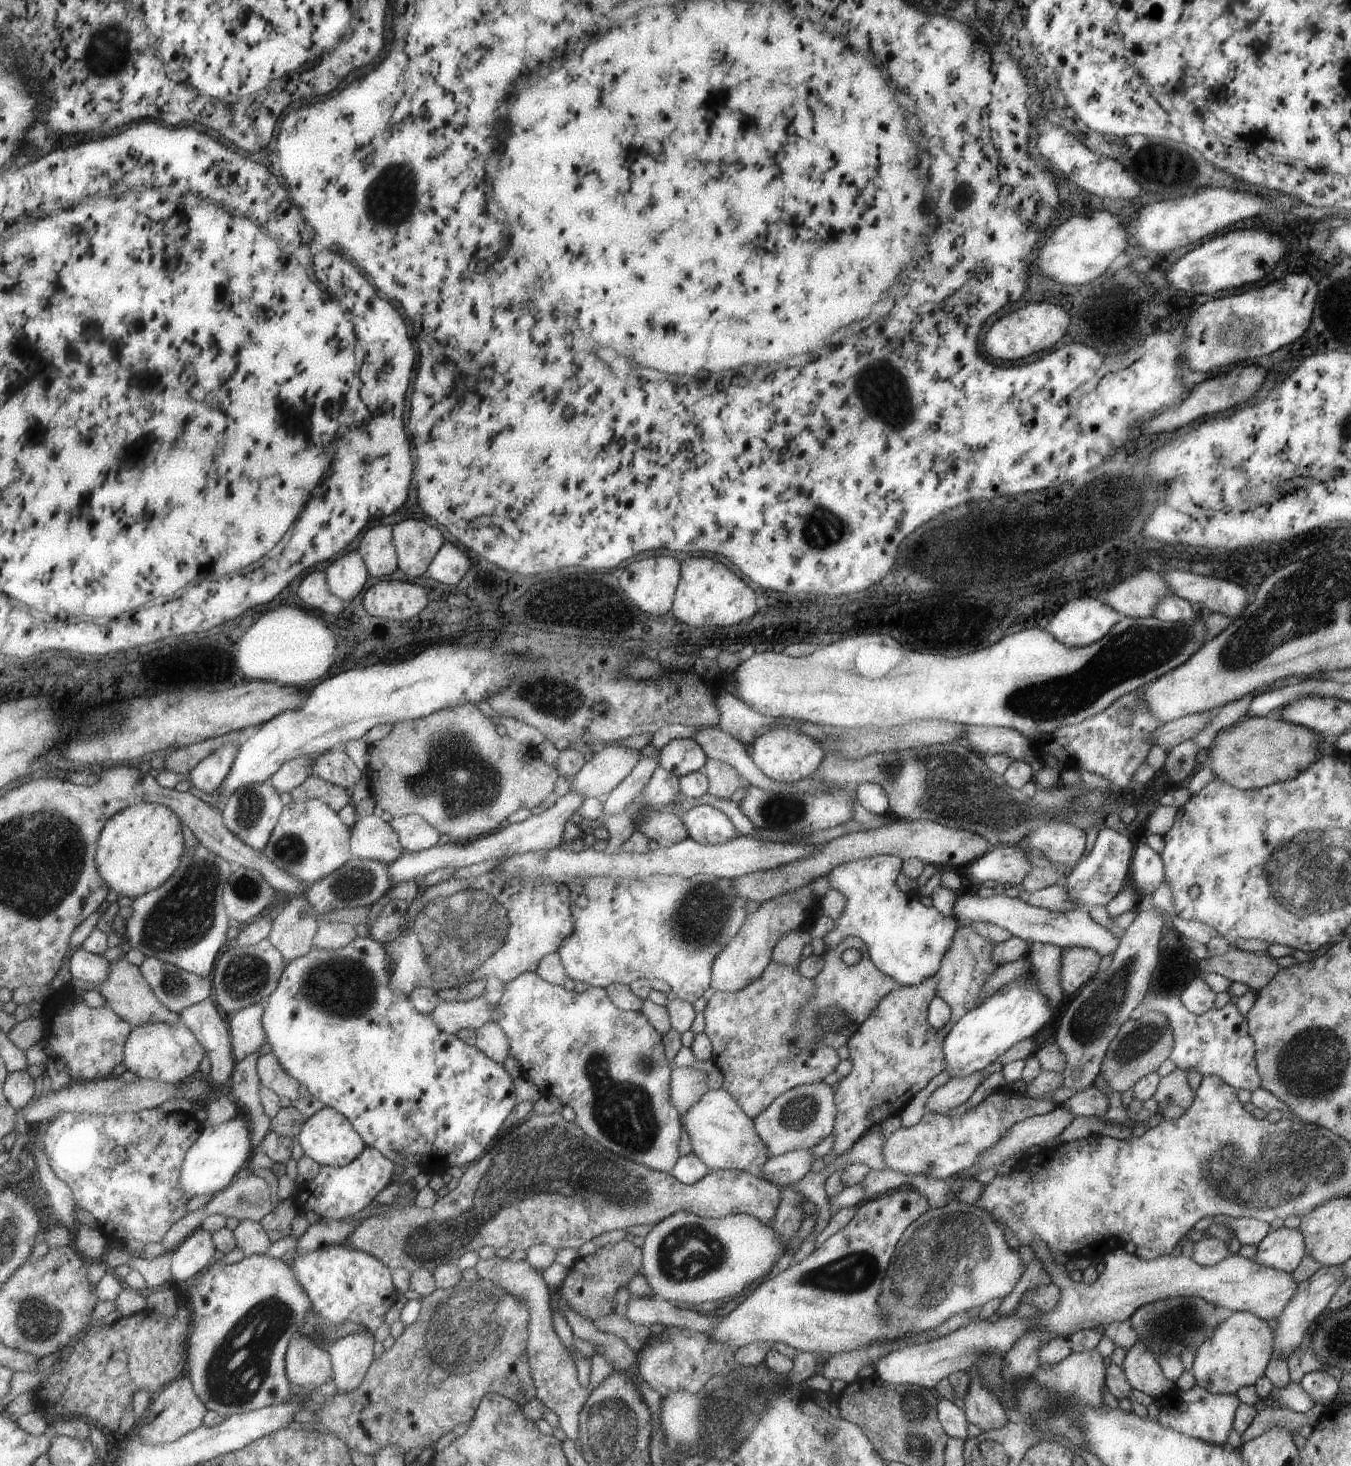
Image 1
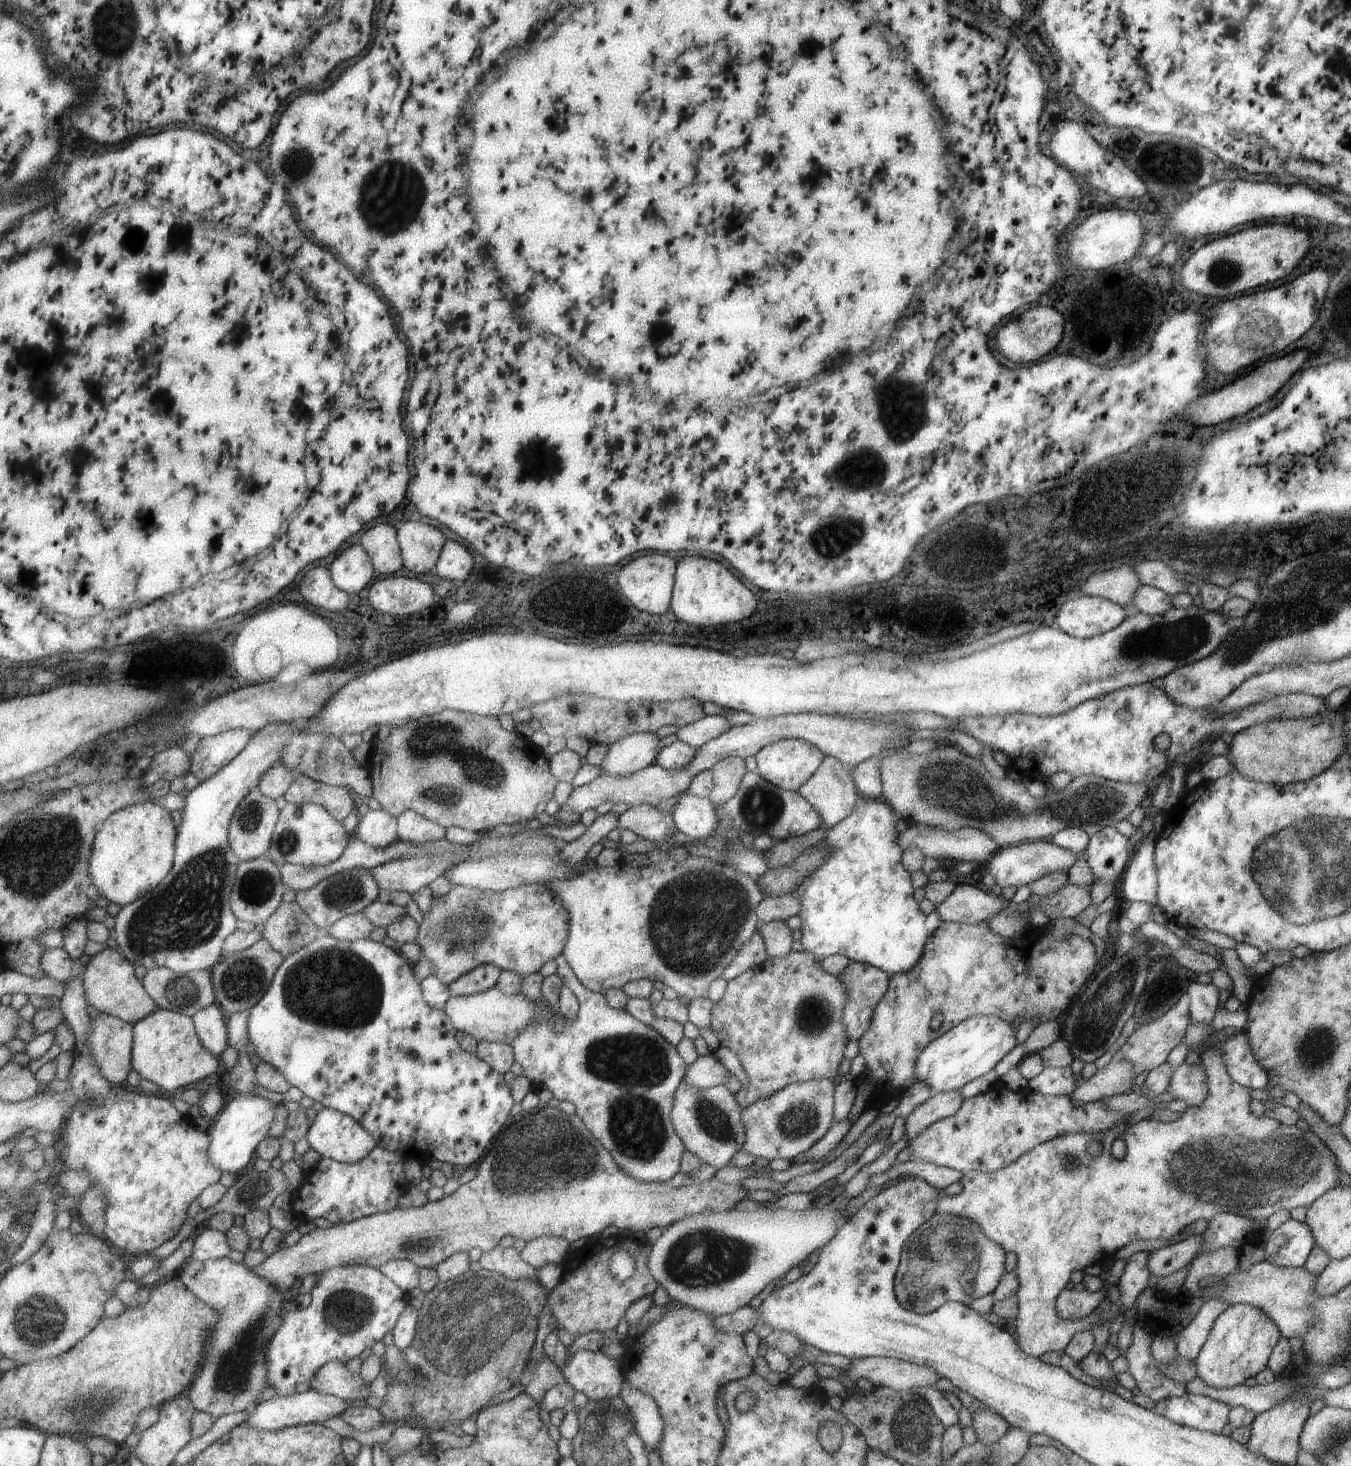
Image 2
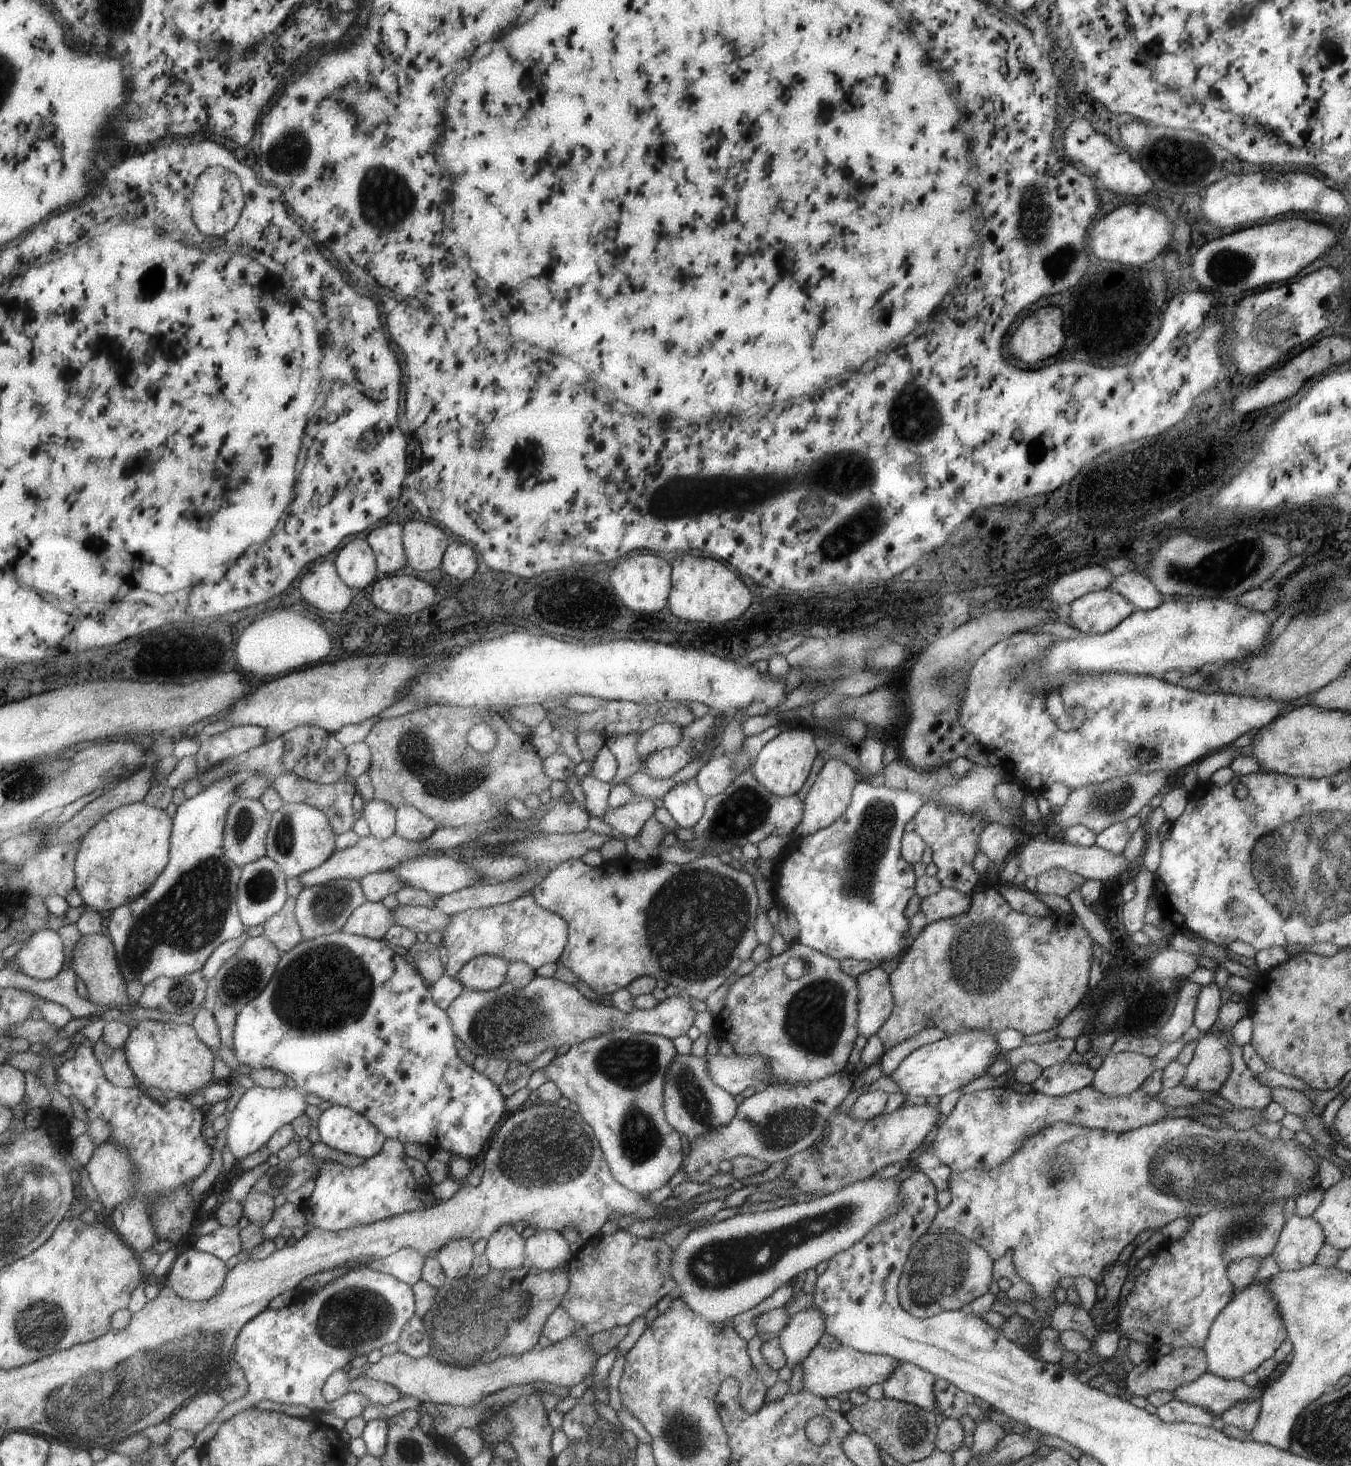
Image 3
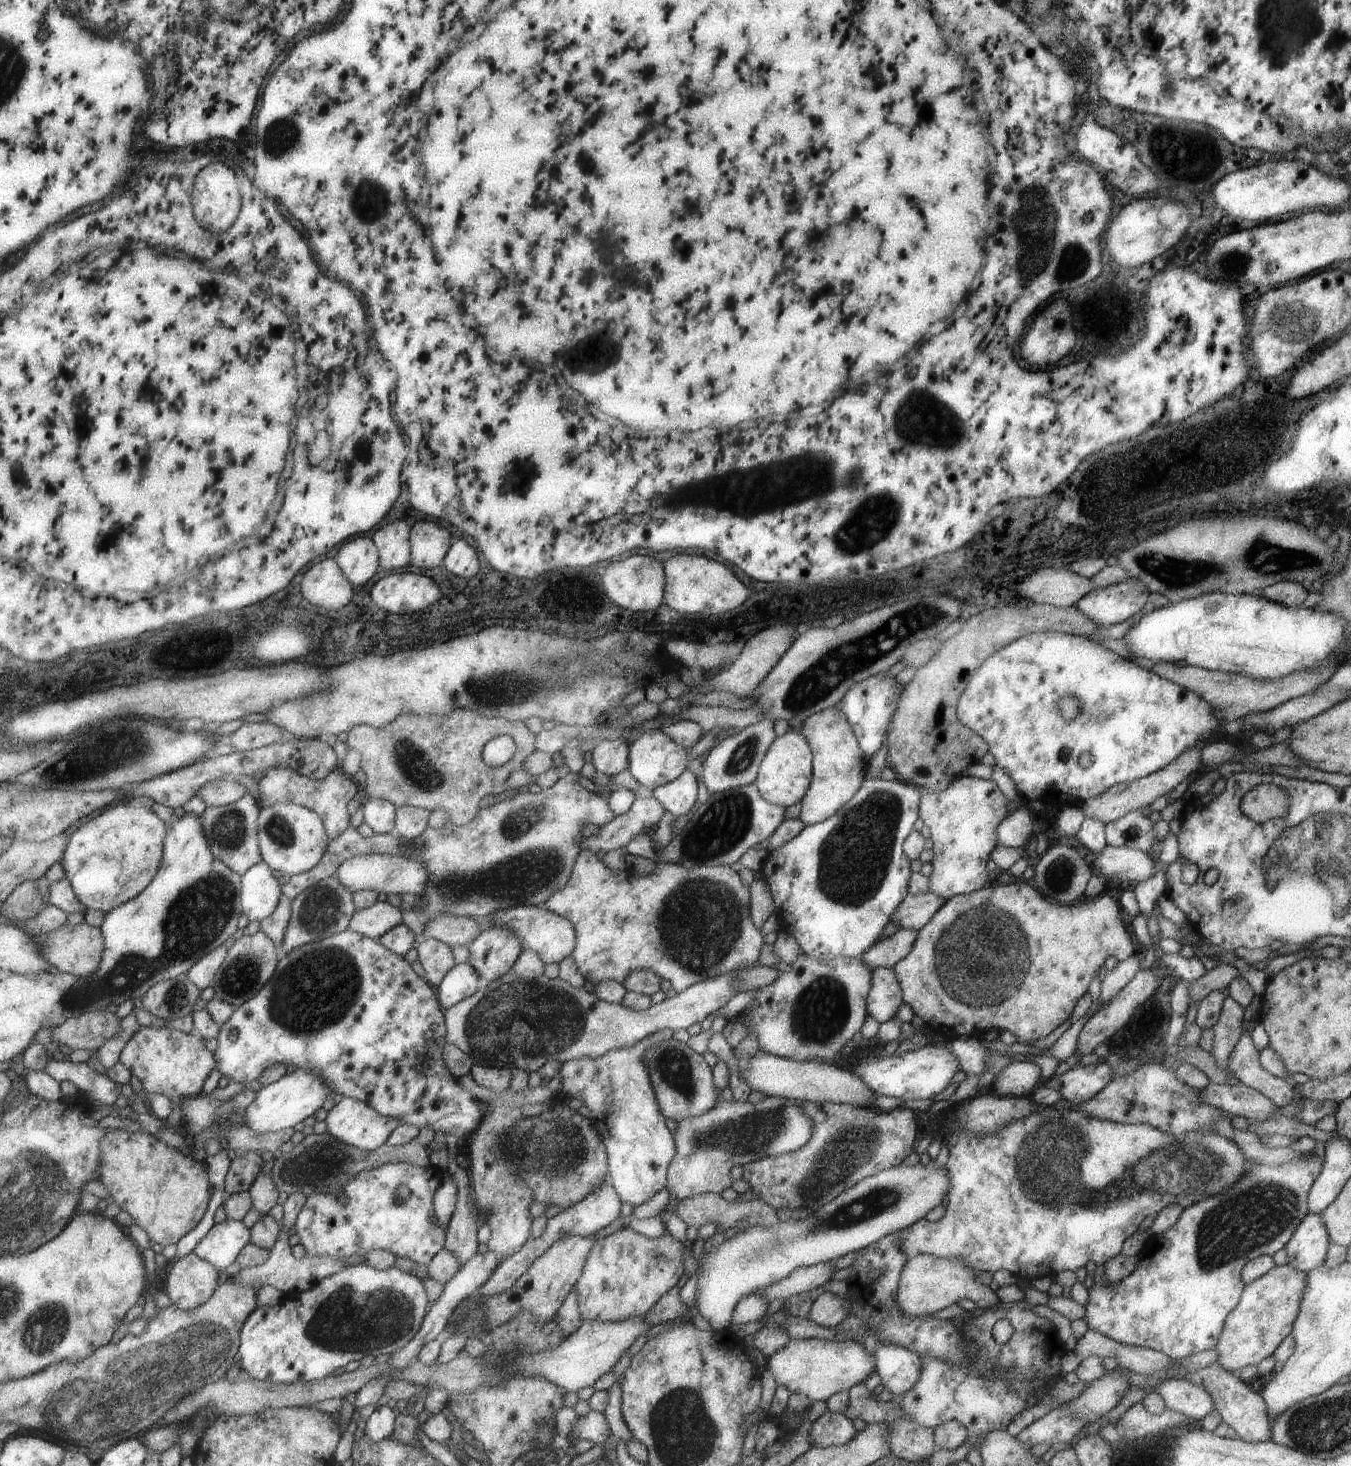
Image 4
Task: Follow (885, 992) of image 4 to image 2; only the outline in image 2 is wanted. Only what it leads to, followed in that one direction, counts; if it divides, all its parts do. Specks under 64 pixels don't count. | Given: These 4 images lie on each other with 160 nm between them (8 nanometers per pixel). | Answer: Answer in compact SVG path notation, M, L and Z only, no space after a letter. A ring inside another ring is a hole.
M849 961L838 977L846 990L843 1032L848 1041L857 1041L870 1028L874 1008L885 994L890 976L880 968Z

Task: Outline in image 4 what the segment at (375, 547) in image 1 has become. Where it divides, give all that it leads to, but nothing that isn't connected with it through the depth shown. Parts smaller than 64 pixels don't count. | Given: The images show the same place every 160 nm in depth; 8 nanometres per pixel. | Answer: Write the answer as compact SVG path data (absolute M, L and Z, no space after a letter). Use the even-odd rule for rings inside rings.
M403 520L383 524L372 535L372 541L380 550L380 565L383 569L395 570L405 566L410 558L410 526Z

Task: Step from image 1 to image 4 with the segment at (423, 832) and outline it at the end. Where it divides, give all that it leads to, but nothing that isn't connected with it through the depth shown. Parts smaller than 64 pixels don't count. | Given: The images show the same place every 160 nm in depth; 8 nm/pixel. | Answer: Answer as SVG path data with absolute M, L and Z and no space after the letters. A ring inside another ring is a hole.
M411 805L396 806L393 832L407 841L419 836L428 826L429 810Z

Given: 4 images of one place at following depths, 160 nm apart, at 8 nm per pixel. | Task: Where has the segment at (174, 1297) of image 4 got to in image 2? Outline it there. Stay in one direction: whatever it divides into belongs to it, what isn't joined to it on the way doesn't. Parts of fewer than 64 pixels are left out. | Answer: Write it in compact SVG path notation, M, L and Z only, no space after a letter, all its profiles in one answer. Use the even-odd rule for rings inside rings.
M227 1257L207 1260L207 1262L191 1259L182 1268L179 1278L197 1298L213 1306L219 1314L217 1318L219 1322L213 1326L209 1334L205 1361L201 1364L196 1381L186 1394L191 1398L197 1411L211 1414L216 1419L224 1415L247 1411L261 1402L261 1392L267 1386L272 1386L269 1382L269 1360L267 1360L269 1342L273 1342L277 1330L281 1330L281 1324L283 1324L283 1313L286 1312L283 1305L287 1302L285 1292L281 1292L267 1278L261 1278L256 1268L249 1268L244 1263L235 1264Z

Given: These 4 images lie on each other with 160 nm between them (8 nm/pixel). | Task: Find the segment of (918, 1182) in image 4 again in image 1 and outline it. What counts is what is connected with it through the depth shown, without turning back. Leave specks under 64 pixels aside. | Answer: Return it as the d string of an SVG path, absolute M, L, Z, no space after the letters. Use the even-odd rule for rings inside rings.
M679 1210L653 1224L643 1238L640 1252L641 1274L654 1297L695 1305L738 1296L757 1278L773 1270L784 1251L775 1229L755 1217L735 1214L707 1218Z

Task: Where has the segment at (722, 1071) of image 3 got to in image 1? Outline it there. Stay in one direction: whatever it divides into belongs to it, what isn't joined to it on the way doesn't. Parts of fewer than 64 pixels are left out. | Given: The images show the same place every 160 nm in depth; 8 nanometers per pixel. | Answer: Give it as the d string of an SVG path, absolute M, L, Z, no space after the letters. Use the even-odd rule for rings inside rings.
M679 1067L670 1070L669 1102L679 1116L685 1114L685 1110L689 1110L707 1090L705 1072Z

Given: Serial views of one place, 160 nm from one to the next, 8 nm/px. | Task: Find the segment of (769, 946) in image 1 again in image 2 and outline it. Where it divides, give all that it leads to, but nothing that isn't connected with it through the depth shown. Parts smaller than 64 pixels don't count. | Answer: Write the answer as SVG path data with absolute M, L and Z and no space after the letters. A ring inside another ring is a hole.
M755 931L750 939L747 939L737 951L737 954L730 960L730 963L723 969L720 976L728 981L741 974L744 970L760 965L766 959L765 945L761 935Z

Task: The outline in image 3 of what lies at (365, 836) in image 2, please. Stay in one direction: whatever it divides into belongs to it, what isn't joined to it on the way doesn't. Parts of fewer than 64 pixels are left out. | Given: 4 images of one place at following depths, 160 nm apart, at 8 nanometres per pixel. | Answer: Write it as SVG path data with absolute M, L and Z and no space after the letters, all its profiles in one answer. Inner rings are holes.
M376 799L365 802L360 812L369 826L369 834L381 841L394 834L394 813L387 802Z

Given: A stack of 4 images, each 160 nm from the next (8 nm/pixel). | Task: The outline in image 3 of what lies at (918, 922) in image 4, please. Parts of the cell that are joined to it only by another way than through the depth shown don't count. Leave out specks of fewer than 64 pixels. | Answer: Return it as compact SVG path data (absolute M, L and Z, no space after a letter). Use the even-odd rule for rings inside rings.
M942 887L937 894L920 899L920 910L925 914L927 923L943 918L951 918L969 910L971 894L962 894L954 889Z

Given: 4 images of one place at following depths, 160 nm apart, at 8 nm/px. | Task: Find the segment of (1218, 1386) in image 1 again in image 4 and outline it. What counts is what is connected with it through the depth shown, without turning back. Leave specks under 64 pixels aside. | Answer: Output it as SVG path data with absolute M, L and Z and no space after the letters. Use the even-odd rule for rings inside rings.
M1277 1265L1270 1268L1265 1274L1244 1285L1239 1302L1225 1317L1221 1334L1219 1335L1215 1350L1217 1360L1226 1371L1236 1371L1247 1364L1258 1364L1265 1357L1273 1354L1277 1345L1290 1334L1296 1319L1300 1300L1306 1285L1306 1273L1294 1269L1293 1265Z

